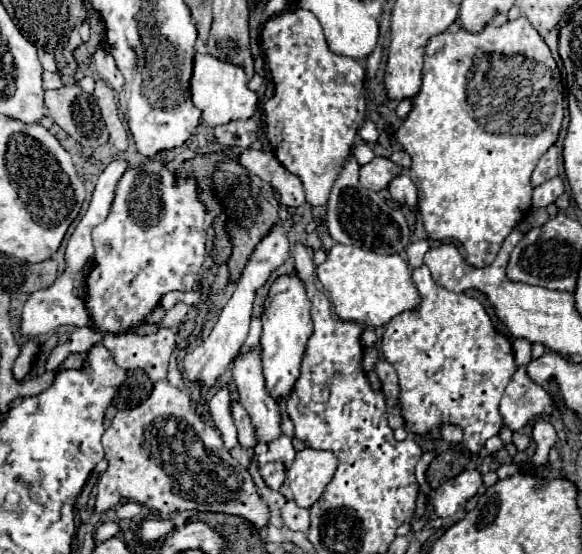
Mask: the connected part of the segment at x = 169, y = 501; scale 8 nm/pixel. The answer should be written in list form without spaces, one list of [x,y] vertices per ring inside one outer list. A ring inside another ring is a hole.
[[[90,327],[74,329],[72,335],[58,343],[50,353],[46,371],[56,371],[68,355],[84,355],[96,341],[102,341],[110,349],[116,365],[126,369],[142,369],[154,383],[150,397],[134,409],[118,411],[102,435],[108,469],[96,483],[96,509],[106,511],[120,499],[134,499],[140,505],[156,509],[162,517],[186,509],[218,511],[244,517],[256,527],[266,527],[270,517],[268,507],[258,497],[248,469],[242,467],[228,449],[224,449],[220,431],[202,423],[188,393],[172,387],[166,379],[168,361],[176,345],[176,333],[160,327],[156,333],[148,335],[124,333],[120,337],[102,337]]]

